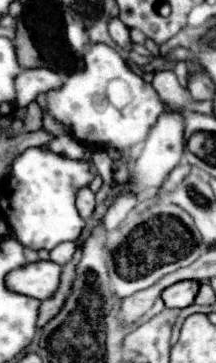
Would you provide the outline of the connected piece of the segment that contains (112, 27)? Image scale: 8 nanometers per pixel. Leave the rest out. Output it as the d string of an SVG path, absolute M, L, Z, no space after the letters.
M112 18L112 20L108 22L108 30L110 30L112 40L114 40L120 48L126 48L126 50L132 48L130 34L128 34L128 26L124 26L124 22L120 22L120 18Z

